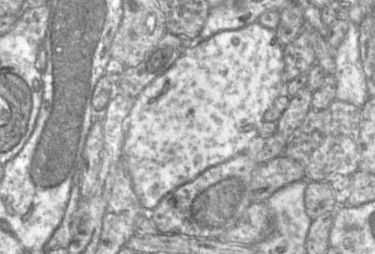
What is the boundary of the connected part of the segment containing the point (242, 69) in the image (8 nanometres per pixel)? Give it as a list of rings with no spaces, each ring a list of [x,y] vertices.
[[[254,22],[195,41],[164,74],[137,95],[124,121],[123,165],[144,212],[154,209],[166,194],[209,167],[245,151],[249,142],[258,136],[264,113],[284,91],[284,66],[283,46],[277,41],[275,31]]]

